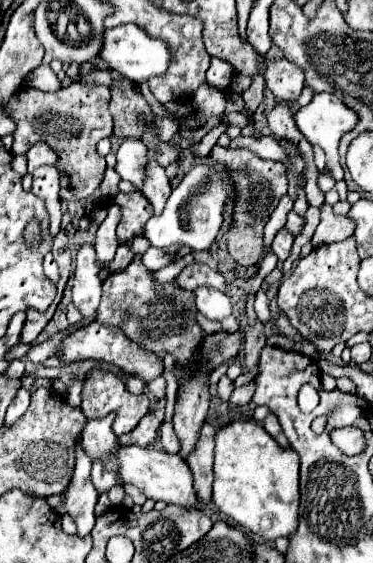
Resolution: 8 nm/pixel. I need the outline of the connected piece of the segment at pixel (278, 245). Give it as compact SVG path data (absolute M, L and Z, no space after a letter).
M281 229L273 241L273 251L279 257L279 261L285 261L291 255L291 245L293 245L293 235L287 233L285 229Z

